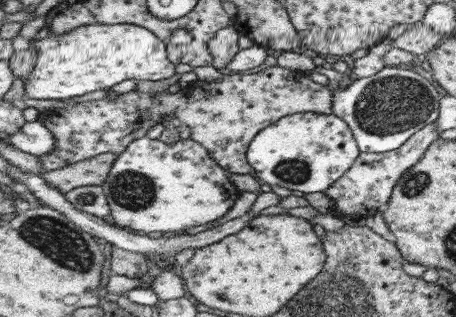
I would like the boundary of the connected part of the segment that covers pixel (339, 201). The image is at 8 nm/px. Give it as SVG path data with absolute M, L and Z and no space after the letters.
M430 123L415 132L405 144L395 150L358 155L354 164L324 192L334 200L333 213L337 216L357 214L366 219L374 216L376 210L388 202L395 182L406 172L407 168L414 166L422 158L430 144L439 138L439 133L436 123Z

